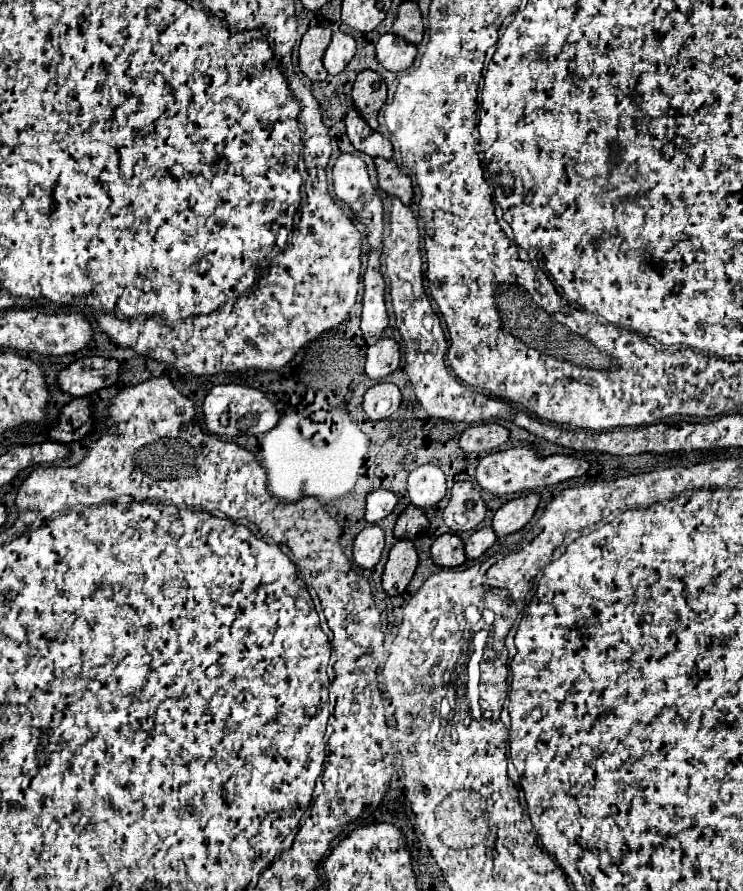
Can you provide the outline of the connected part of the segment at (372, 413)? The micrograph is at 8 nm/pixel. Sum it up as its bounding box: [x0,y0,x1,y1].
[362,383,402,421]

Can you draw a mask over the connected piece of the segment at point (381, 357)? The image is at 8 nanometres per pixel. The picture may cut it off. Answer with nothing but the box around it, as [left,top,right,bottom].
[366,339,400,379]

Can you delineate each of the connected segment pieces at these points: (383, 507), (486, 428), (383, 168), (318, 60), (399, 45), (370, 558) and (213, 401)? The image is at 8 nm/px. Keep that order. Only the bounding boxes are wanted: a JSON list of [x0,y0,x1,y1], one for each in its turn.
[[364,489,398,523],[460,423,510,453],[374,157,412,205],[300,25,332,81],[376,33,416,71],[352,525,384,569],[204,385,278,437]]

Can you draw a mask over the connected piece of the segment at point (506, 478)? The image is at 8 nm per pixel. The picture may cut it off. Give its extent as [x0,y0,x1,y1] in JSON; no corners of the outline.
[476,449,588,495]

